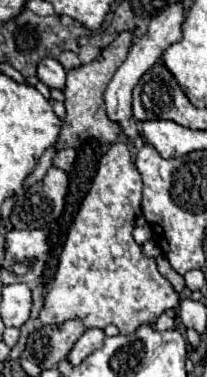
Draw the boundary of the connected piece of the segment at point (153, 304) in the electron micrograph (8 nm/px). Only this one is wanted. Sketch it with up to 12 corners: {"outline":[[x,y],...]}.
{"outline":[[102,155],[42,325],[122,335],[178,307],[132,239],[140,173]]}

